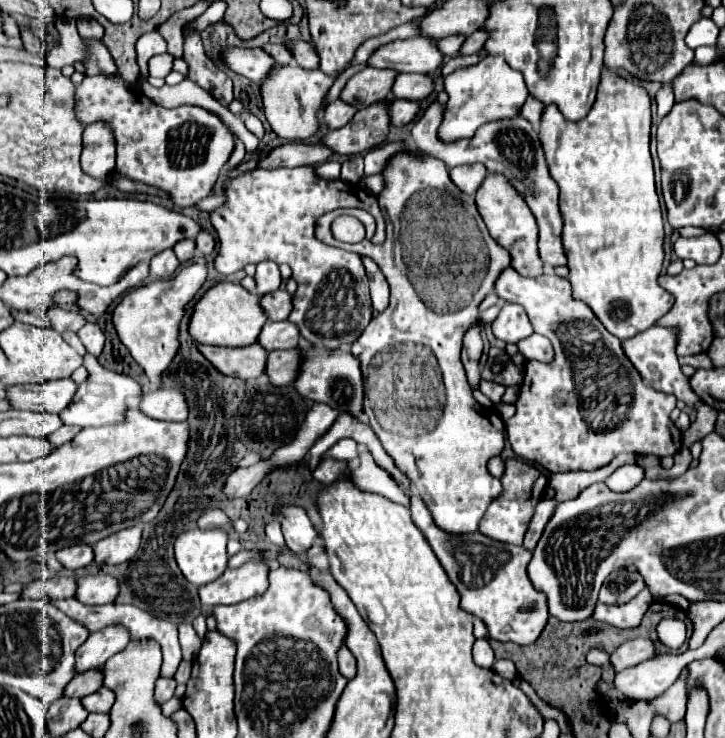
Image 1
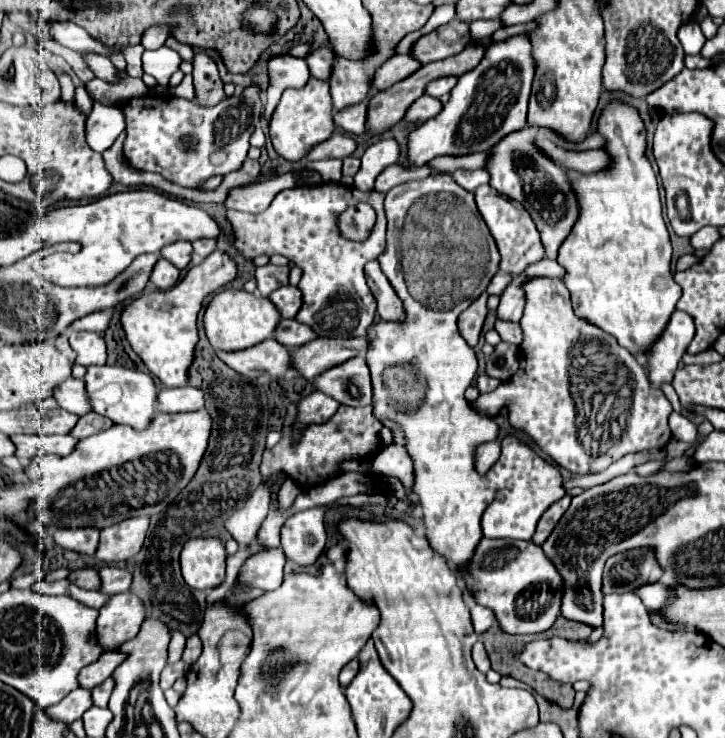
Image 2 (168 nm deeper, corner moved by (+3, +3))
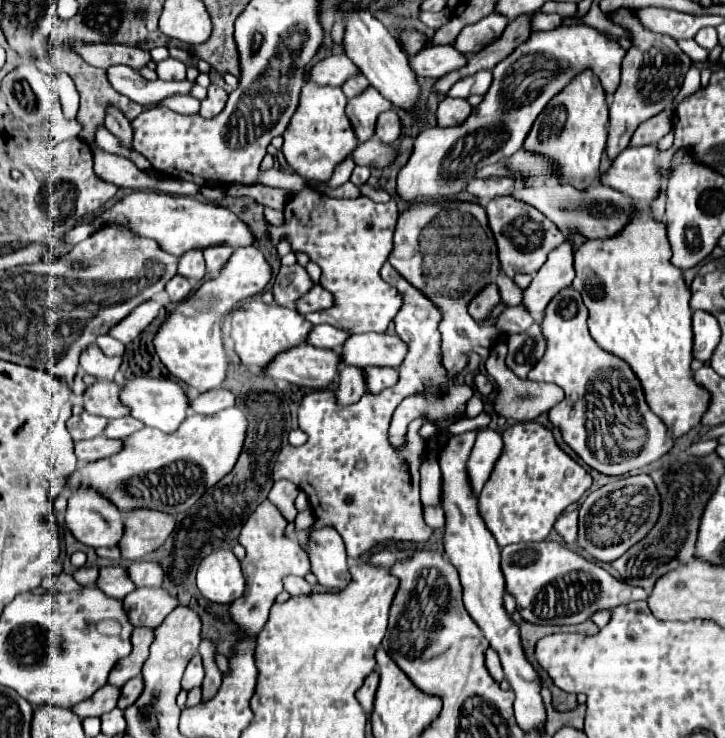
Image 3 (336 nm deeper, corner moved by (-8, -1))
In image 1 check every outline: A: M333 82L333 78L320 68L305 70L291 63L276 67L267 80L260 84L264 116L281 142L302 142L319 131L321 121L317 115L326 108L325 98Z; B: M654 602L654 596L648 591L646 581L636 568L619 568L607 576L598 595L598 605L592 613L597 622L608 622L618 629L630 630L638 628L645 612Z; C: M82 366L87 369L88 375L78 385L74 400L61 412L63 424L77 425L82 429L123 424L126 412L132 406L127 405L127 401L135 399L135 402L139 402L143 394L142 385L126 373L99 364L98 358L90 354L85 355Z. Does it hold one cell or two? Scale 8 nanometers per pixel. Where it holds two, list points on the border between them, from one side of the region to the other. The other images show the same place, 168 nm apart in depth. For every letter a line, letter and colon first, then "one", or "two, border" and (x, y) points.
A: one
B: two, border (646, 588), (620, 604), (598, 602)
C: one

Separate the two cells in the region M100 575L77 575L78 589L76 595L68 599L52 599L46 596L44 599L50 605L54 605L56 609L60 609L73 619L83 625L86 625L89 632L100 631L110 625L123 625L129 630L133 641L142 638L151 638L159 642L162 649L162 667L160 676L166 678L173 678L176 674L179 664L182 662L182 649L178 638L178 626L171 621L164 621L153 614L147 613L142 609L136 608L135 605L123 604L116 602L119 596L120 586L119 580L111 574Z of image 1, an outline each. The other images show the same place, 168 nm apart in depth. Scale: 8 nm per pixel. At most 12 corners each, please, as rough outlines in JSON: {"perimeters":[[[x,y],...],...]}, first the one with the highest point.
{"perimeters":[[[111,574],[77,575],[75,597],[85,605],[116,602]],[[44,598],[89,632],[123,625],[133,641],[151,638],[162,649],[160,676],[182,662],[178,626],[135,605],[91,606]]]}

